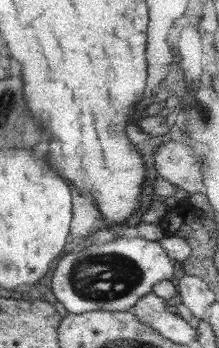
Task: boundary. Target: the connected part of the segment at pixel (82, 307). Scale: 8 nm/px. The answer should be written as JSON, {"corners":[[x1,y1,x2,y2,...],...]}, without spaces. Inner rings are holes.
{"corners":[[135,237,117,238,104,245,75,249,61,258,53,280,53,293,70,314,98,310,127,312,164,280,173,280,175,261,158,241]]}

